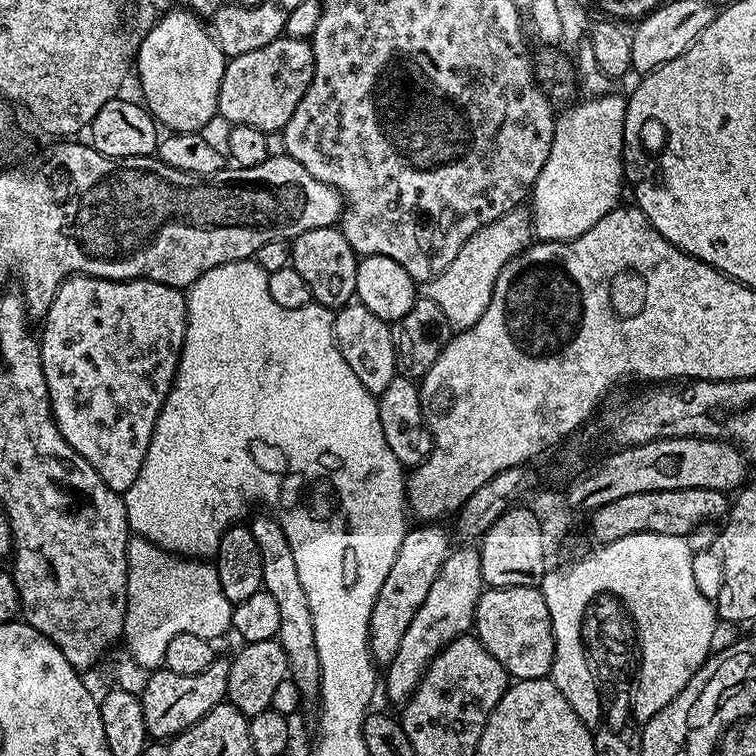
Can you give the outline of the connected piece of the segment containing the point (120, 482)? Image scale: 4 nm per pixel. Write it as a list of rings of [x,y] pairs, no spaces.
[[[71,276],[64,280],[56,291],[54,302],[50,306],[48,315],[43,317],[44,333],[39,333],[38,343],[42,370],[48,387],[48,397],[52,403],[52,416],[56,420],[62,438],[76,451],[90,462],[90,466],[102,478],[102,482],[110,490],[125,493],[142,469],[143,459],[146,458],[147,448],[150,446],[152,431],[156,419],[166,402],[167,395],[175,382],[176,371],[180,365],[182,346],[186,338],[186,318],[188,317],[188,301],[185,293],[179,288],[171,288],[162,282],[153,280],[103,280],[93,276]]]

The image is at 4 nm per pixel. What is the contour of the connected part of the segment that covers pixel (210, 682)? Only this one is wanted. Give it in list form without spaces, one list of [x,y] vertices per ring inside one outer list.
[[[217,658],[202,674],[174,674],[161,667],[153,671],[139,693],[142,710],[146,714],[146,730],[153,741],[170,740],[204,717],[210,710],[225,703],[230,682],[231,659]]]

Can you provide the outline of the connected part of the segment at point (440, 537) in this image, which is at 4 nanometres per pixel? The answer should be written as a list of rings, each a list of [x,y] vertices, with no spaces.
[[[436,522],[409,527],[407,534],[402,538],[402,546],[398,546],[398,558],[394,558],[394,566],[390,566],[390,574],[386,582],[382,582],[382,590],[378,594],[378,602],[374,602],[374,610],[370,618],[368,641],[372,658],[377,665],[387,666],[394,662],[394,656],[398,654],[398,646],[402,646],[406,626],[414,622],[414,614],[418,614],[422,602],[426,602],[426,594],[430,594],[430,586],[434,586],[434,578],[438,578],[448,553],[453,551],[454,544],[450,539],[449,529],[447,532],[440,527],[444,526]]]

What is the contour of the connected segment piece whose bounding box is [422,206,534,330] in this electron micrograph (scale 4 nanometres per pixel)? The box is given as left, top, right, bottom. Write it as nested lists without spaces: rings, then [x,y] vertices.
[[[521,206],[502,214],[494,222],[482,226],[458,250],[454,262],[446,266],[436,276],[423,281],[423,299],[434,302],[446,314],[446,322],[454,330],[463,330],[474,326],[482,314],[486,314],[486,306],[490,306],[490,298],[494,294],[494,282],[498,282],[498,274],[502,274],[502,266],[510,262],[529,244],[533,243],[532,214],[527,207]]]

